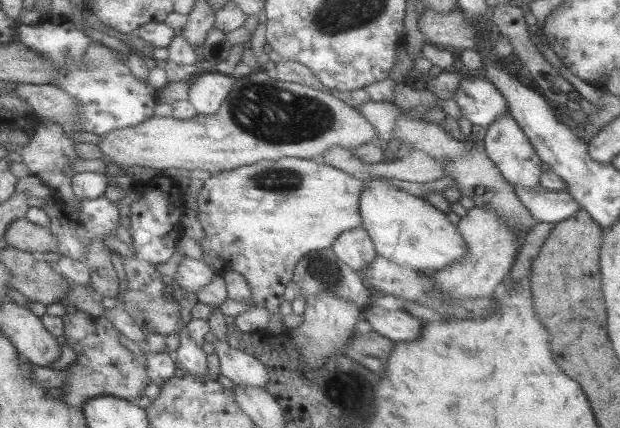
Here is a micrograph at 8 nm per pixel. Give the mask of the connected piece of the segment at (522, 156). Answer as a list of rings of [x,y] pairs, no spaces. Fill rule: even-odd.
[[[502,113],[485,129],[485,135],[482,138],[482,148],[486,156],[497,166],[501,175],[510,184],[519,184],[523,187],[538,186],[538,177],[543,165],[518,123],[508,113]]]

